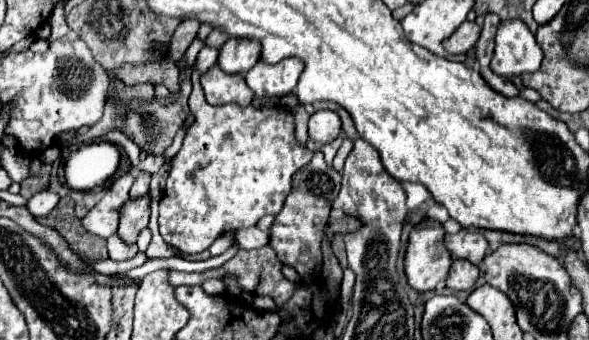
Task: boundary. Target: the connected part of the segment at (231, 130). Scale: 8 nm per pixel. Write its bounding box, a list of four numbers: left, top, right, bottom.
[158,64,312,254]

